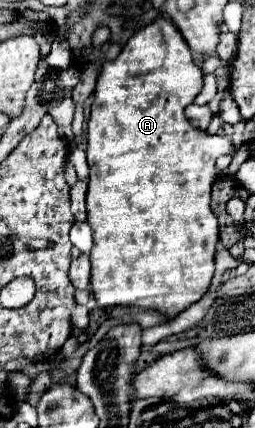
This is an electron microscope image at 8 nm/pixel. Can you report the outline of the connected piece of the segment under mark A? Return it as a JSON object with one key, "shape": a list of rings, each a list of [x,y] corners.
{"shape":[[[157,17],[151,25],[137,31],[131,41],[123,47],[119,57],[115,61],[107,61],[103,65],[103,71],[97,79],[95,87],[95,101],[91,109],[91,119],[87,125],[87,161],[89,161],[89,189],[87,189],[87,223],[93,231],[93,249],[91,249],[91,291],[97,299],[97,305],[101,309],[111,307],[143,307],[143,309],[155,309],[165,319],[175,319],[181,311],[197,303],[211,285],[213,273],[215,273],[215,249],[219,243],[219,221],[209,205],[211,201],[211,187],[217,179],[215,159],[219,155],[235,155],[235,145],[227,135],[209,135],[205,131],[193,129],[189,119],[185,117],[185,107],[193,103],[197,93],[203,87],[203,73],[195,65],[189,47],[185,45],[185,39],[177,31],[177,27],[171,25],[169,19]]]}

